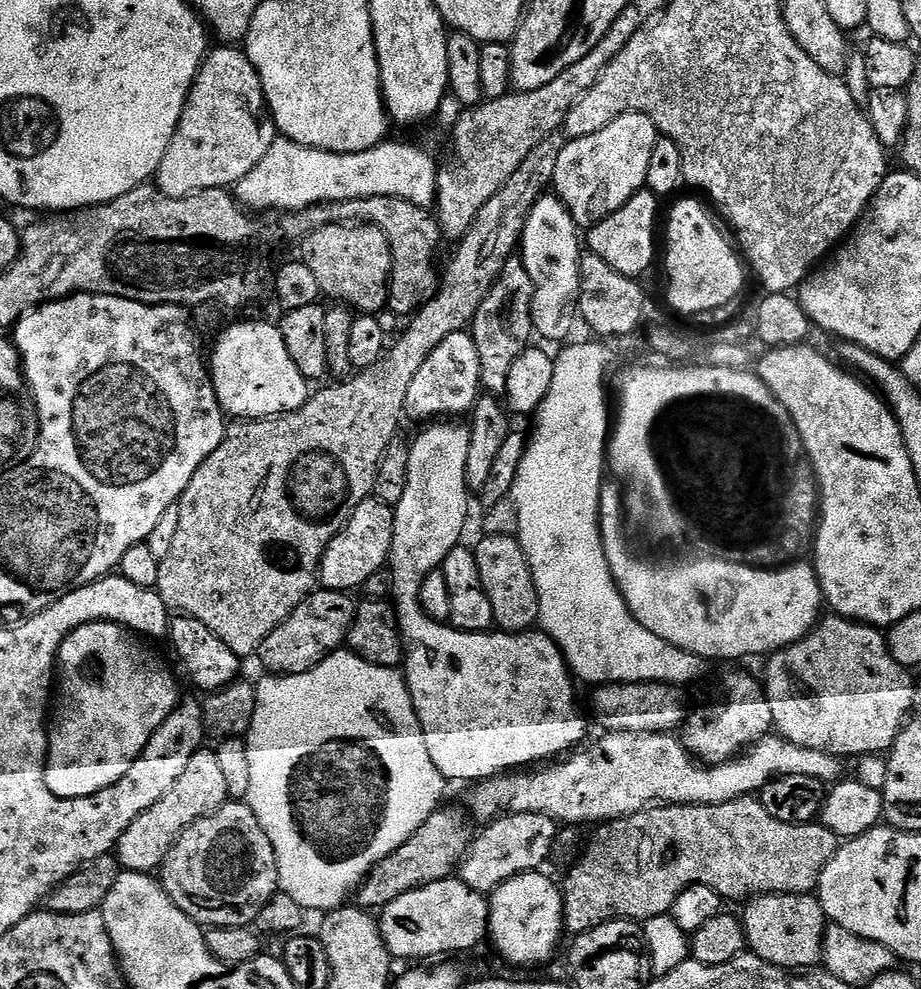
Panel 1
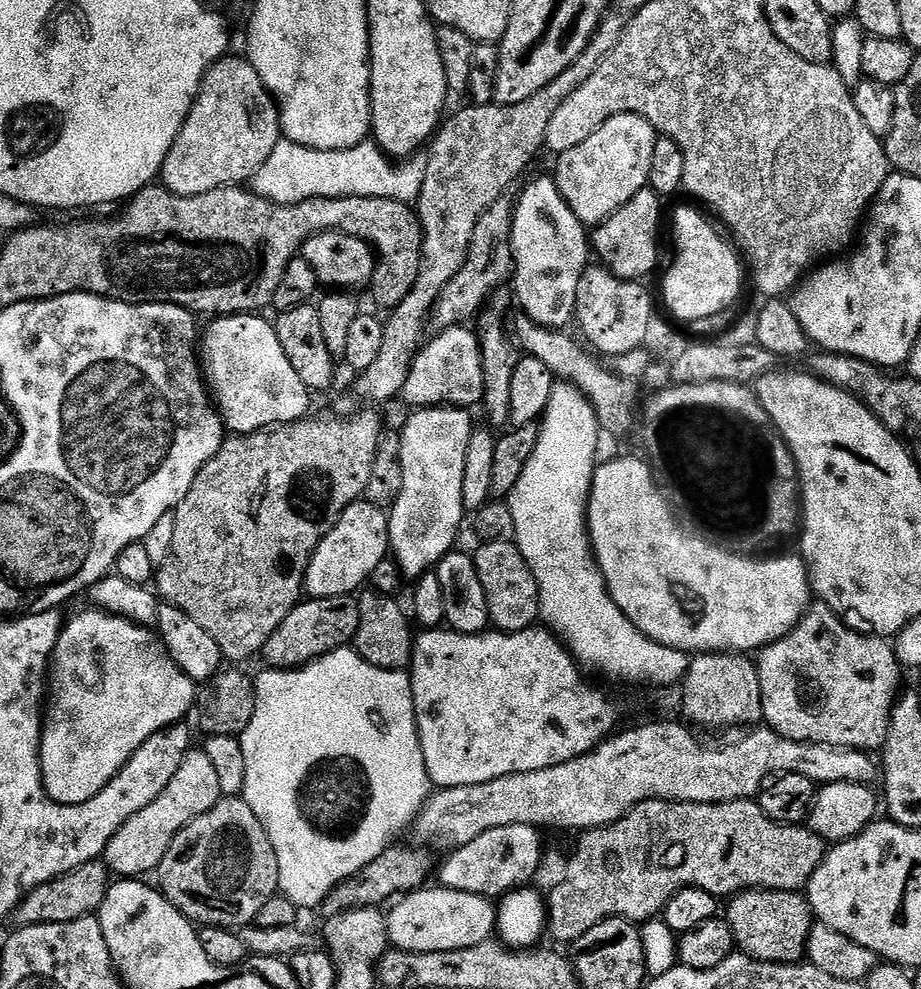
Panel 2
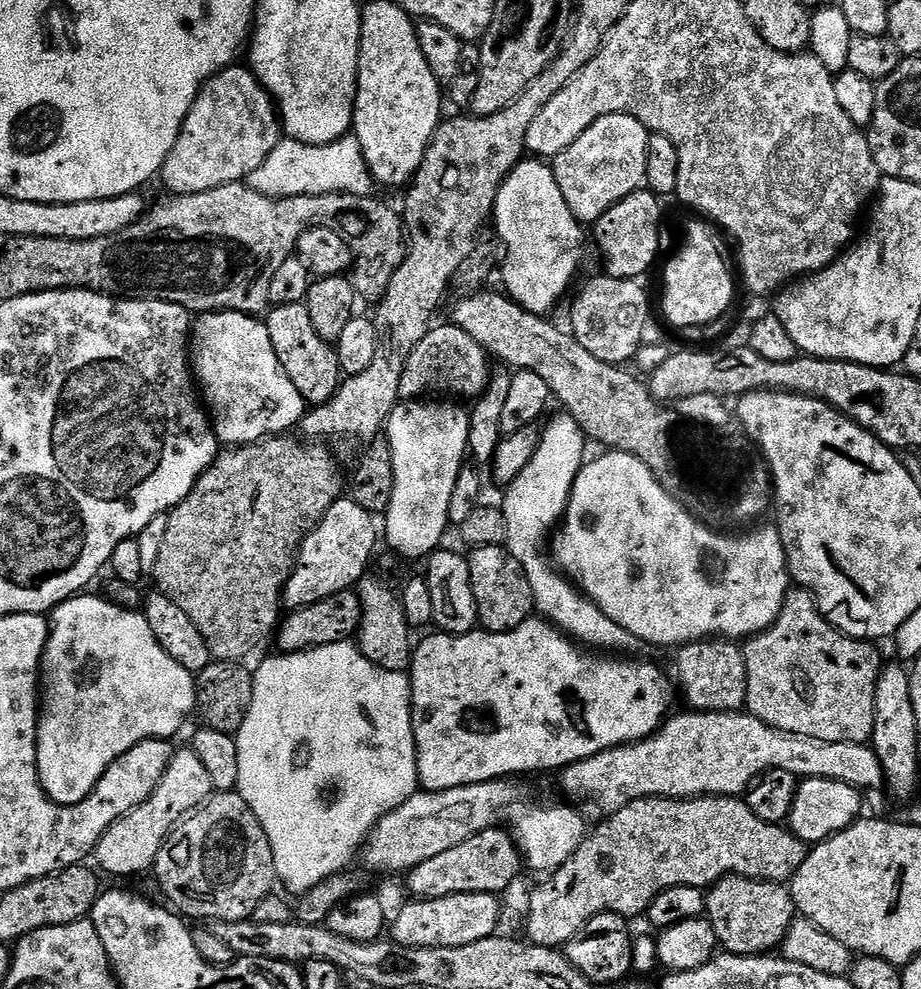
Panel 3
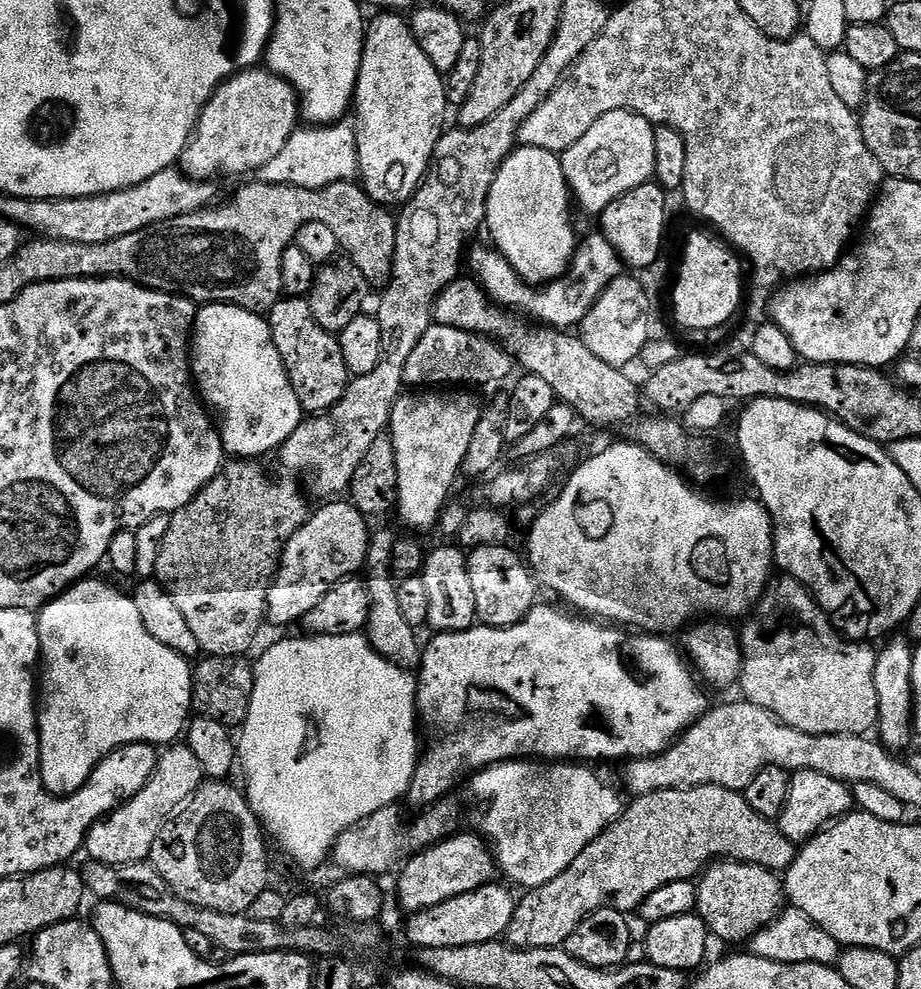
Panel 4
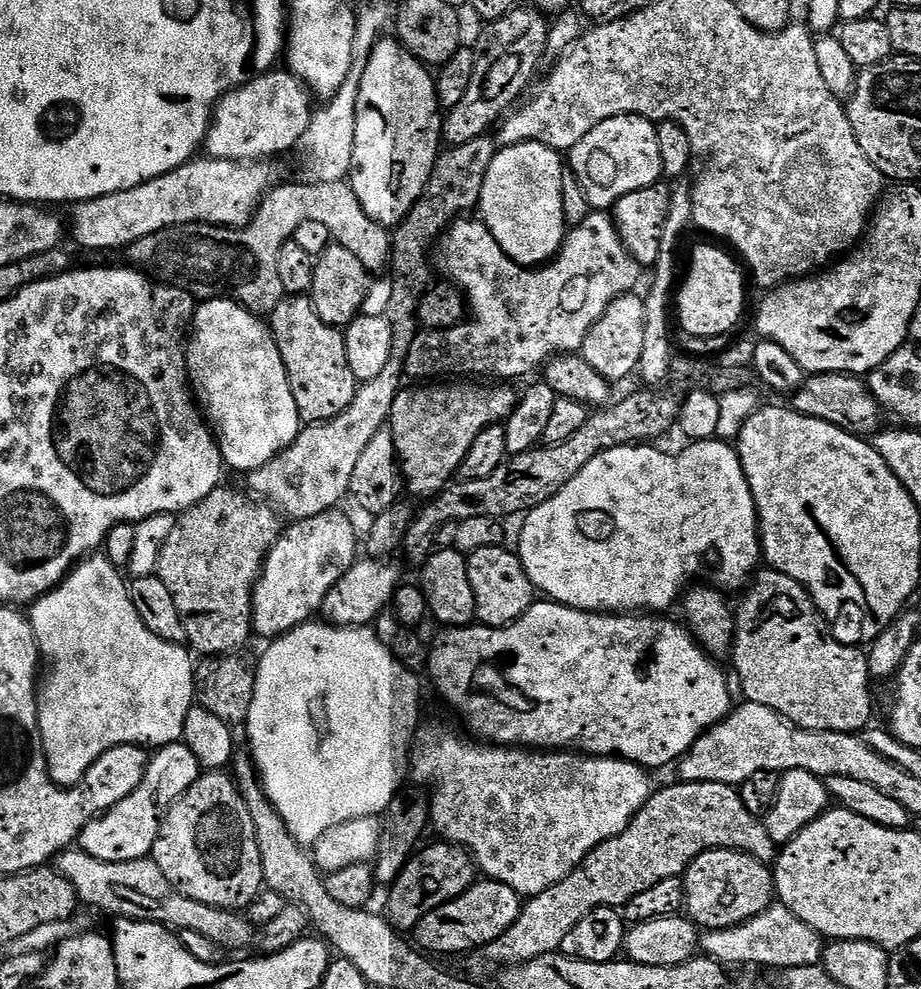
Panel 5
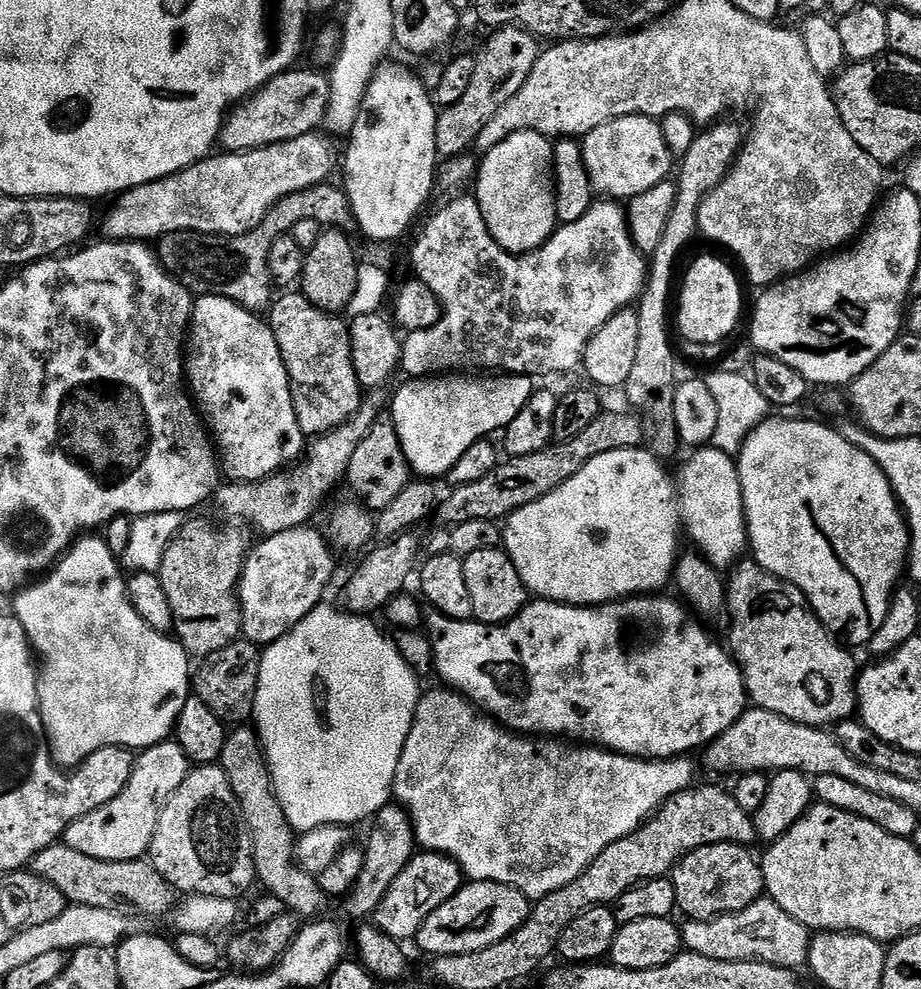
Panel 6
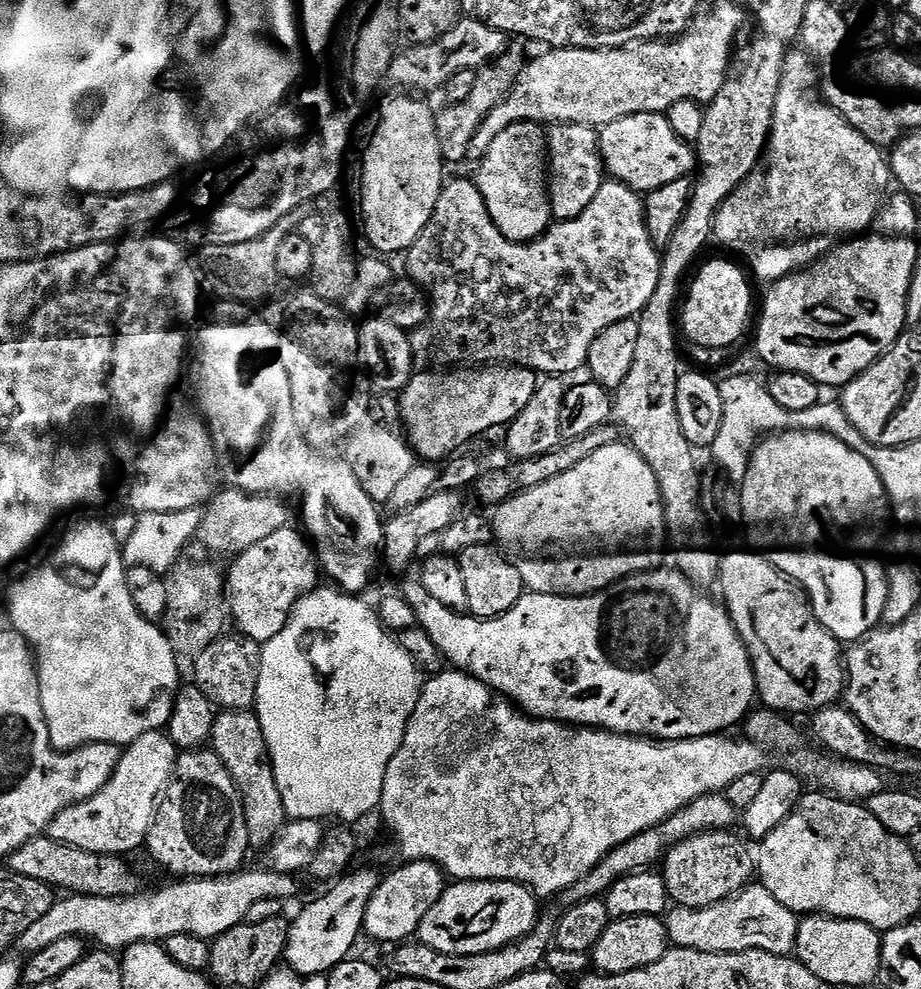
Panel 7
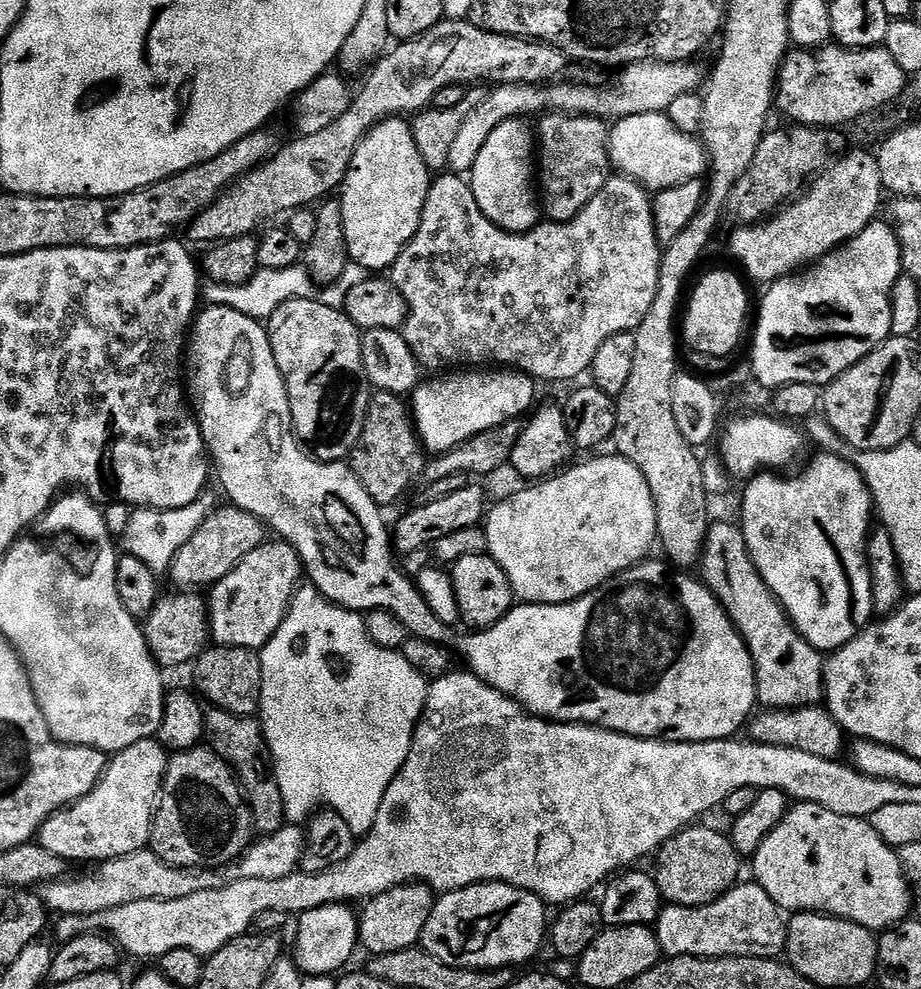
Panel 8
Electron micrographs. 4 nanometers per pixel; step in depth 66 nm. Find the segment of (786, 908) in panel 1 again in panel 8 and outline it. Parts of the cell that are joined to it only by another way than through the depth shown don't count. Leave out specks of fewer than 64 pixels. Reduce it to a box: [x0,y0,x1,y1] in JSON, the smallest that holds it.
[654,826,742,908]

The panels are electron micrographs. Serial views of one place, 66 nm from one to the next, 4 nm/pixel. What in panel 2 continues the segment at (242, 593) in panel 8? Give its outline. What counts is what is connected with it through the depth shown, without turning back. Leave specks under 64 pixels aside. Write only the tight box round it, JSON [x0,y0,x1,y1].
[303,498,390,598]

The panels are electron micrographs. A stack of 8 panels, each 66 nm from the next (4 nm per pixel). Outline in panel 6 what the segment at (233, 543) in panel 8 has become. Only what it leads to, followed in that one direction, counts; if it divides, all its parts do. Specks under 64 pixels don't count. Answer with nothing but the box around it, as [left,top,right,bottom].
[214,390,386,537]

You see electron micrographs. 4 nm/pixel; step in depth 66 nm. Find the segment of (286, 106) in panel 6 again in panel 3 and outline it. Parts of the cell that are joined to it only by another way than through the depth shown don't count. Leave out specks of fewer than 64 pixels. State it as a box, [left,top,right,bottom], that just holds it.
[162,67,282,196]

